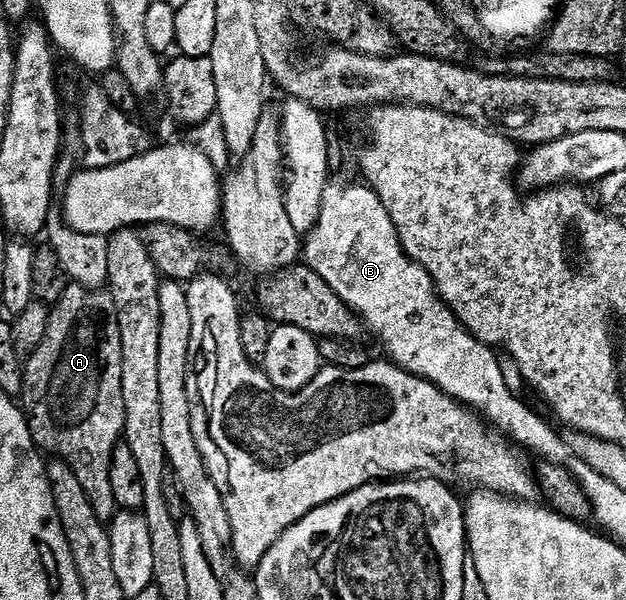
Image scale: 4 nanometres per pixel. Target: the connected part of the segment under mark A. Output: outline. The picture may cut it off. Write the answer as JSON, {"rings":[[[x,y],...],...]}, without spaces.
{"rings":[[[70,283],[63,298],[52,305],[47,338],[23,367],[23,400],[34,440],[42,449],[54,448],[74,467],[97,517],[112,521],[119,509],[111,490],[111,458],[125,431],[123,346],[112,291]]]}

